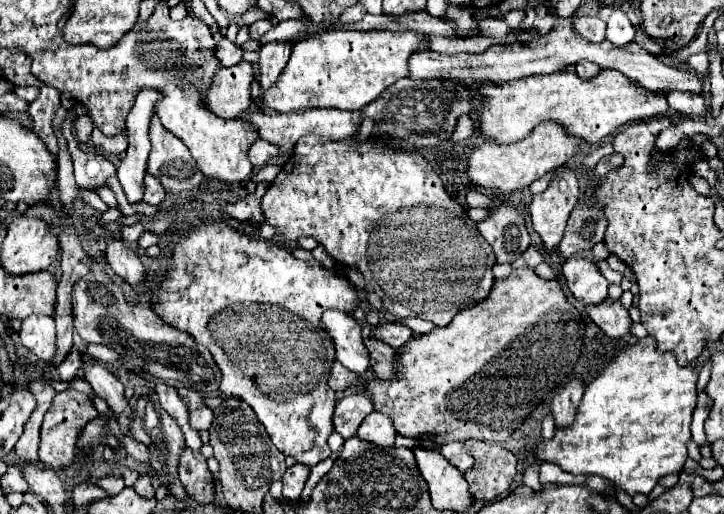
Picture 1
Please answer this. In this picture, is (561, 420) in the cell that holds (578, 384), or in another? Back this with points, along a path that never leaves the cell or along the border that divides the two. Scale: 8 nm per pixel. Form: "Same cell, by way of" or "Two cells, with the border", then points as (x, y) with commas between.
Same cell, by way of (566, 393)

